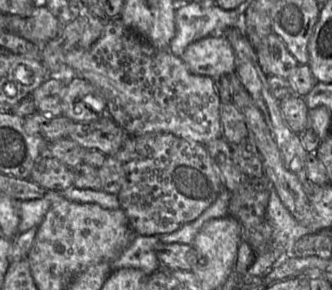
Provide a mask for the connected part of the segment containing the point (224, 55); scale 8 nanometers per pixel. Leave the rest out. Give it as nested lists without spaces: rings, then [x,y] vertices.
[[[224,34],[191,43],[180,58],[191,72],[198,75],[217,78],[236,72],[234,50]]]

